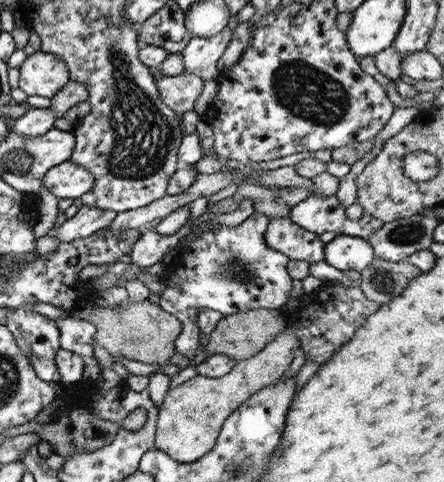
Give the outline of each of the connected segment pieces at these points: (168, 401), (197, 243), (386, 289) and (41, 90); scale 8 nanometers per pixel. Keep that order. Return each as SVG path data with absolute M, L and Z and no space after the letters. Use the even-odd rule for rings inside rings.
M284 328L252 357L237 360L231 370L222 377L209 378L195 375L169 389L158 409L154 448L181 464L199 460L213 448L224 420L241 406L244 400L281 377L299 347L299 339Z
M255 213L234 228L220 225L210 217L194 228L205 231L197 231L197 235L179 249L177 259L164 271L167 275L159 278L164 290L158 301L159 308L176 316L182 324L181 332L174 340L175 354L193 358L199 346L199 329L195 321L201 309L211 309L222 316L249 309L283 309L291 292L292 278L286 271L288 258L265 242L263 234L267 224L267 216ZM208 224L217 224L218 229L207 231Z
M374 256L371 262L359 271L358 288L366 299L382 305L401 295L409 282L421 273L417 267L405 260L389 262Z
M35 51L18 67L17 86L25 96L51 98L68 80L65 63L54 54Z

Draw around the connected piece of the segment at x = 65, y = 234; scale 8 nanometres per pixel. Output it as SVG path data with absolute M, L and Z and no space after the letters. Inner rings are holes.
M82 204L71 219L66 219L59 228L51 230L49 234L55 236L60 243L66 243L89 236L99 229L105 229L115 219L115 216L114 211Z

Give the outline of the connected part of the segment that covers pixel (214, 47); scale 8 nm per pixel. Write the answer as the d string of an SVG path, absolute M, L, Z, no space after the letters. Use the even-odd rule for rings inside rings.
M236 13L231 14L226 25L210 37L191 37L181 54L184 70L205 80L214 80L219 73L217 59L223 54L237 26Z

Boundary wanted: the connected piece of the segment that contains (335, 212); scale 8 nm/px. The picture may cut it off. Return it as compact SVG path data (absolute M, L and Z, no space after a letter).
M311 194L303 201L291 206L288 218L298 228L319 235L336 232L337 235L367 238L381 229L382 222L362 214L359 220L349 220L335 196Z

